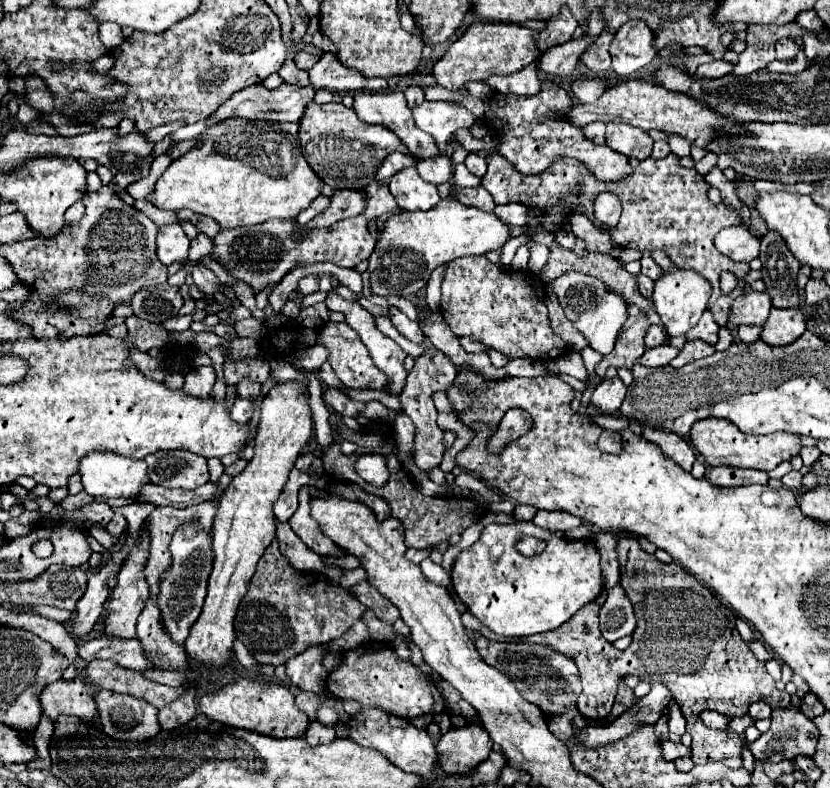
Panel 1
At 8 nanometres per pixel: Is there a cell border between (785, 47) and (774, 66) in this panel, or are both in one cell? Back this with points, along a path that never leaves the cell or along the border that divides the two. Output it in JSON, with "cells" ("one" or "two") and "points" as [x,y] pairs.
{"cells":"two","points":[[776,60],[793,60],[796,57],[796,54],[800,52],[800,50]]}

